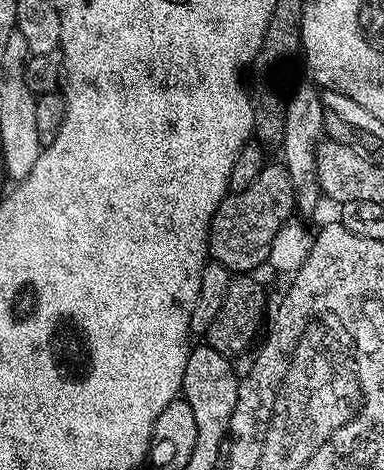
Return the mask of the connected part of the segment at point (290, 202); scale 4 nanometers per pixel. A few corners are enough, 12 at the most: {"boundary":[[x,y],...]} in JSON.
{"boundary":[[284,163],[229,192],[207,252],[233,274],[266,263],[295,212]]}

